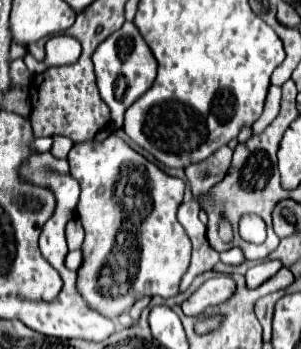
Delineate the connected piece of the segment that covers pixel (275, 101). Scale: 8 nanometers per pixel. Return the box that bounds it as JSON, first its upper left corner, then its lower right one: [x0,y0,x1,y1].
[253,85,281,135]

